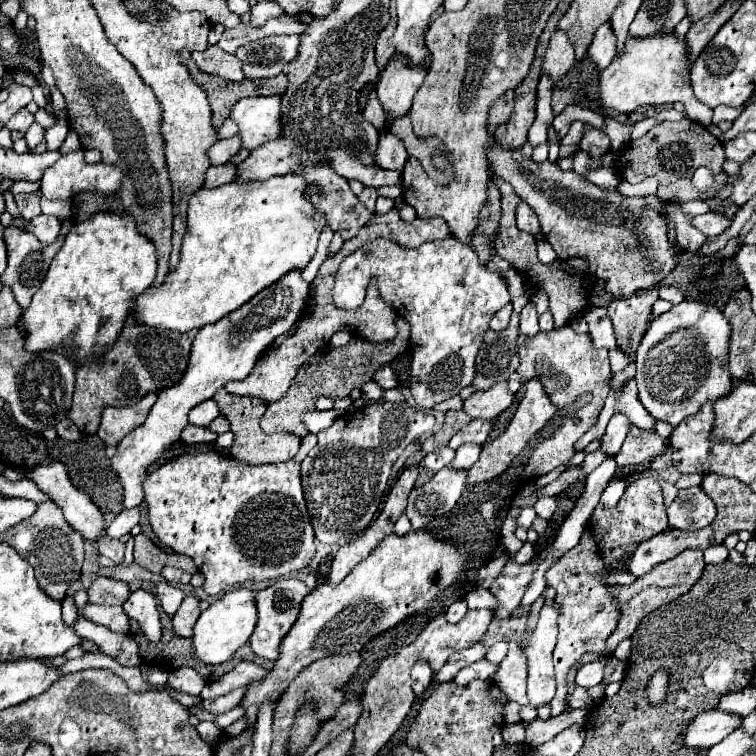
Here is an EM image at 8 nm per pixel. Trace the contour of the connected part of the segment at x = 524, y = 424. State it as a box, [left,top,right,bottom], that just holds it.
[468,380,558,484]

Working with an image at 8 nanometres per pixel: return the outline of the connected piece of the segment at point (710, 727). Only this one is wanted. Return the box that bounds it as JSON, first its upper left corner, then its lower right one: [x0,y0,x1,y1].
[684,710,742,748]

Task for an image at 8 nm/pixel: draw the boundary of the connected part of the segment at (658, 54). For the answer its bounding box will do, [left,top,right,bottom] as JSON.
[600,30,712,126]

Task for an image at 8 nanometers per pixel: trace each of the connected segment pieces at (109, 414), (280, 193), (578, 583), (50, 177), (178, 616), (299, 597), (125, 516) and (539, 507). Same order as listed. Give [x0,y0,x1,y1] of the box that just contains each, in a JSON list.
[[98,392,156,446],[132,174,326,332],[546,478,668,718],[40,150,124,200],[172,596,200,638],[250,578,312,660],[106,506,140,540],[534,496,556,520]]

